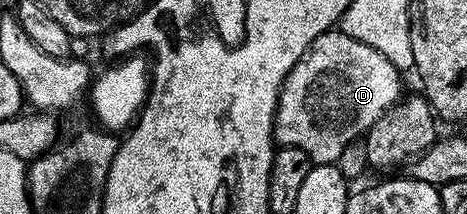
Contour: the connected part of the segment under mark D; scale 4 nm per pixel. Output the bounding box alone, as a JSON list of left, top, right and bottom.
[275,30,404,164]

